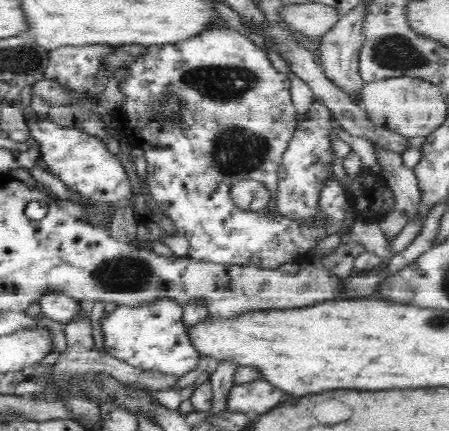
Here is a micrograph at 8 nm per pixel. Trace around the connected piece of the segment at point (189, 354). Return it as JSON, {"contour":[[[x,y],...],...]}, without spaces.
{"contour":[[[159,300],[139,308],[119,306],[100,321],[105,337],[104,349],[110,355],[123,359],[142,370],[159,369],[167,373],[184,375],[198,364],[199,353],[183,324],[182,309],[172,302]]]}

